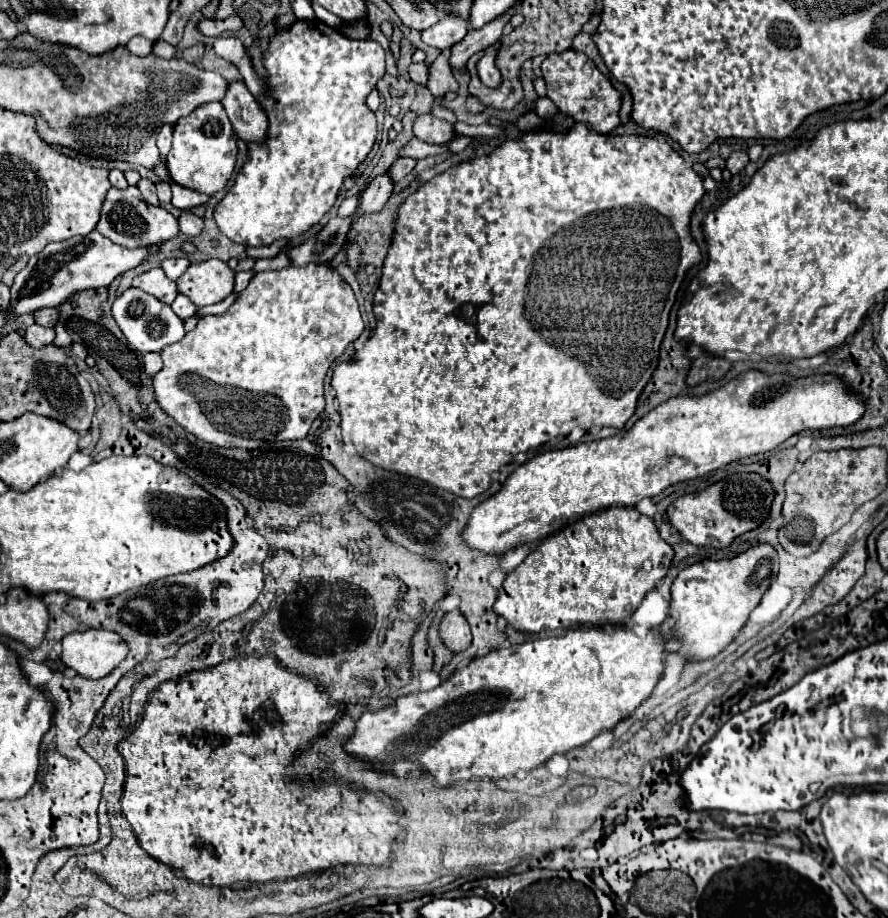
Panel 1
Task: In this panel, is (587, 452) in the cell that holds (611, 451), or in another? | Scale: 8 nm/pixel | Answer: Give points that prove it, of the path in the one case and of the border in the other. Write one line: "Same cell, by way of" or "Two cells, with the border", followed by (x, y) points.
Same cell, by way of (599, 463)

